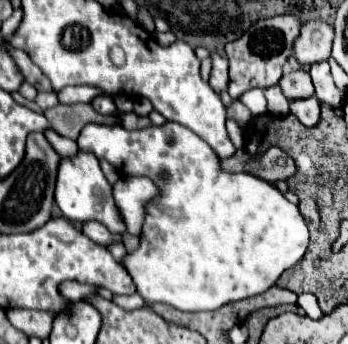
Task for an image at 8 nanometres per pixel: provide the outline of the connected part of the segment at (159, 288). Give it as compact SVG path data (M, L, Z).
M168 121L160 127L150 125L146 129L126 131L120 125L89 123L80 131L78 147L108 161L120 175L148 177L154 179L154 185L158 187L158 195L146 205L138 247L126 253L120 261L150 307L154 303L164 303L184 313L216 311L230 301L254 297L270 289L278 277L294 267L306 253L308 225L298 207L270 181L250 173L222 171L220 157L214 149L184 125Z

